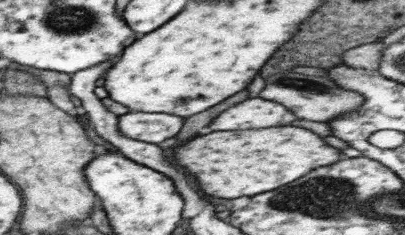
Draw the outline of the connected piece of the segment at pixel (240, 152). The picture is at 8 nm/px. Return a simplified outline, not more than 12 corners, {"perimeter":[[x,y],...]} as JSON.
{"perimeter":[[303,127],[209,133],[173,159],[207,195],[253,197],[339,161]]}

